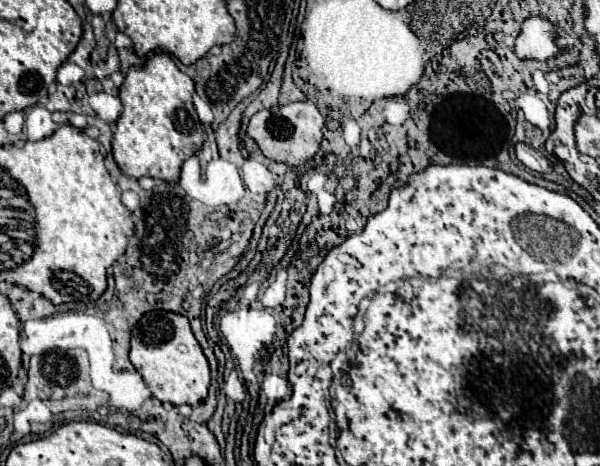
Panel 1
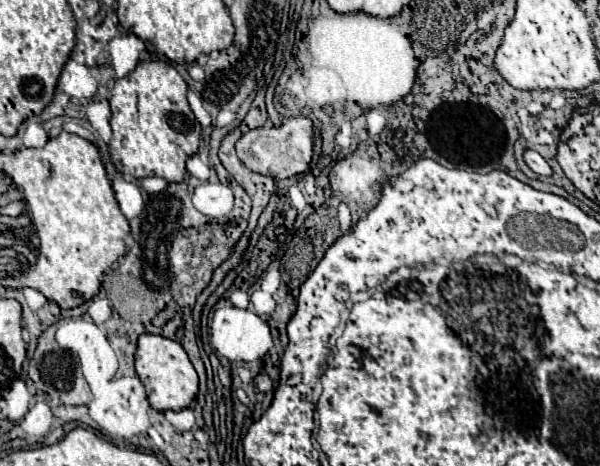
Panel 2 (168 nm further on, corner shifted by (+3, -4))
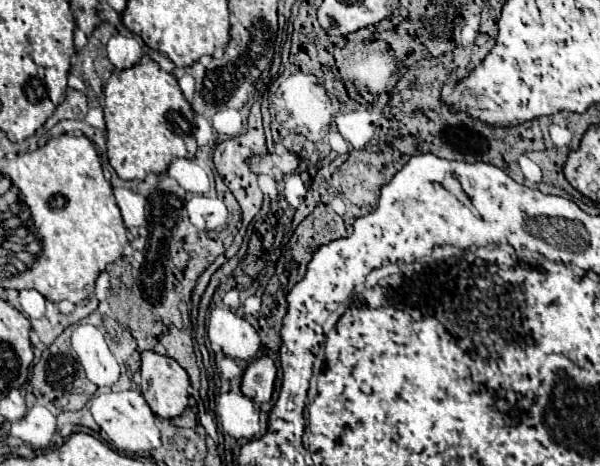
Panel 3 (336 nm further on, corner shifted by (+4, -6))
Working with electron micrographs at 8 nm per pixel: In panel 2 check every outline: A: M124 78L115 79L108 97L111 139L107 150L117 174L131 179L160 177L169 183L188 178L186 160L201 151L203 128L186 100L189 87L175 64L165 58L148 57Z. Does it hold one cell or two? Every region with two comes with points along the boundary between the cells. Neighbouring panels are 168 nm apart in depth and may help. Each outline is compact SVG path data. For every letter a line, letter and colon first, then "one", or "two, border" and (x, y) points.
A: one

